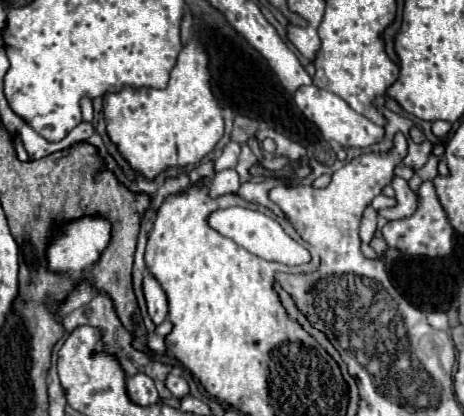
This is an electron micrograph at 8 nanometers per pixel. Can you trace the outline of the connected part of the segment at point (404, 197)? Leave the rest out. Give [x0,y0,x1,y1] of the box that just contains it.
[378,177,418,221]

